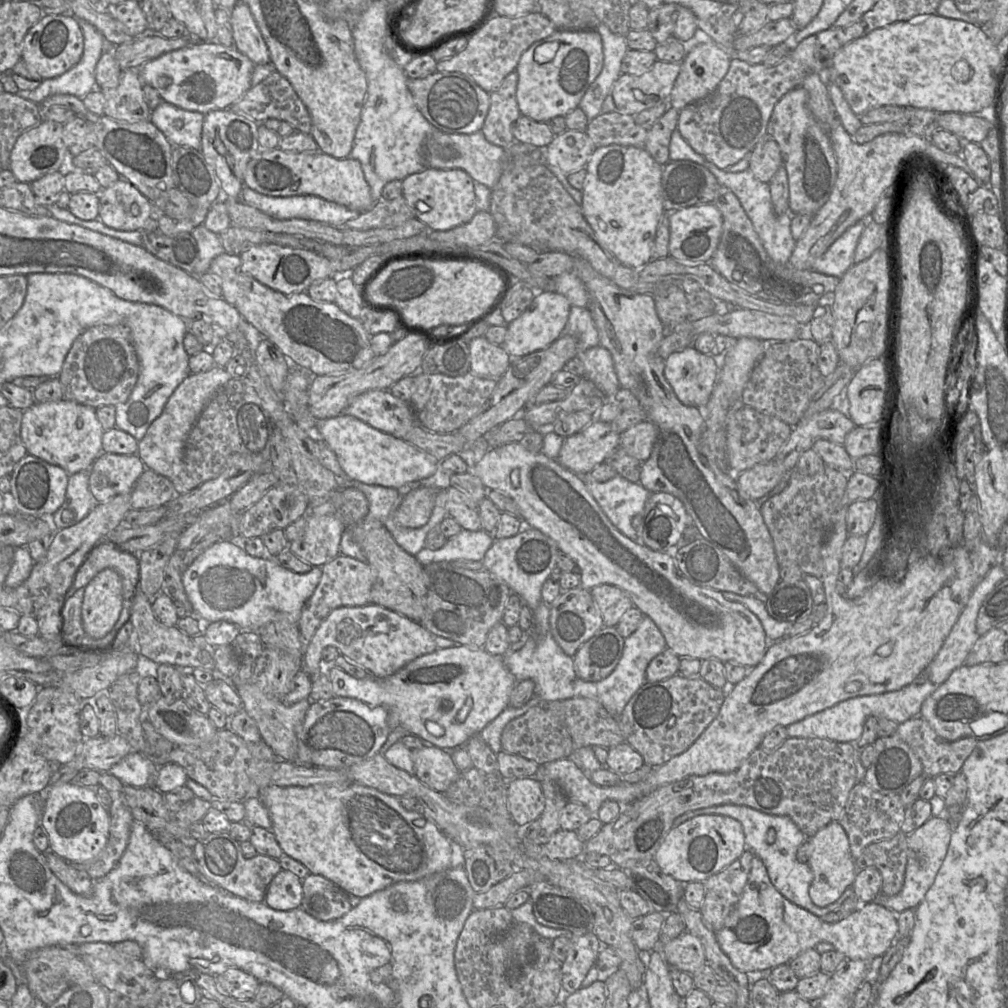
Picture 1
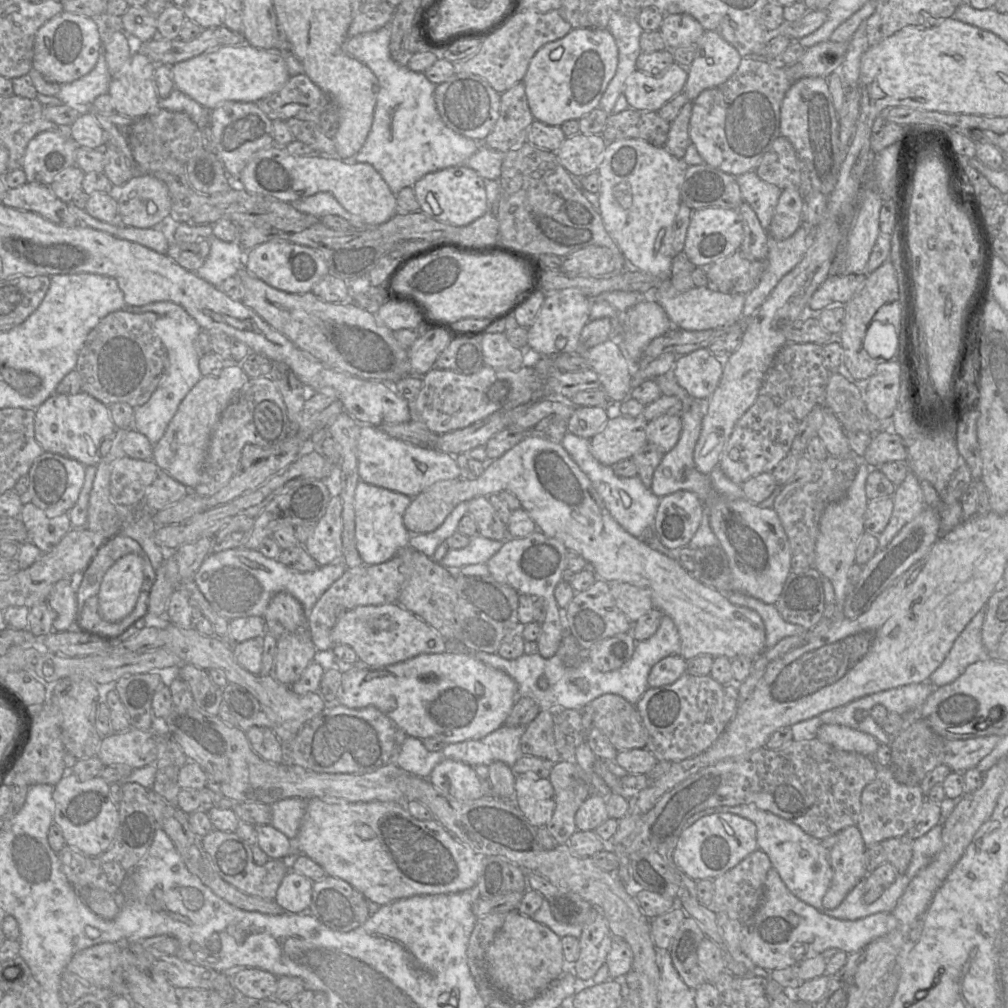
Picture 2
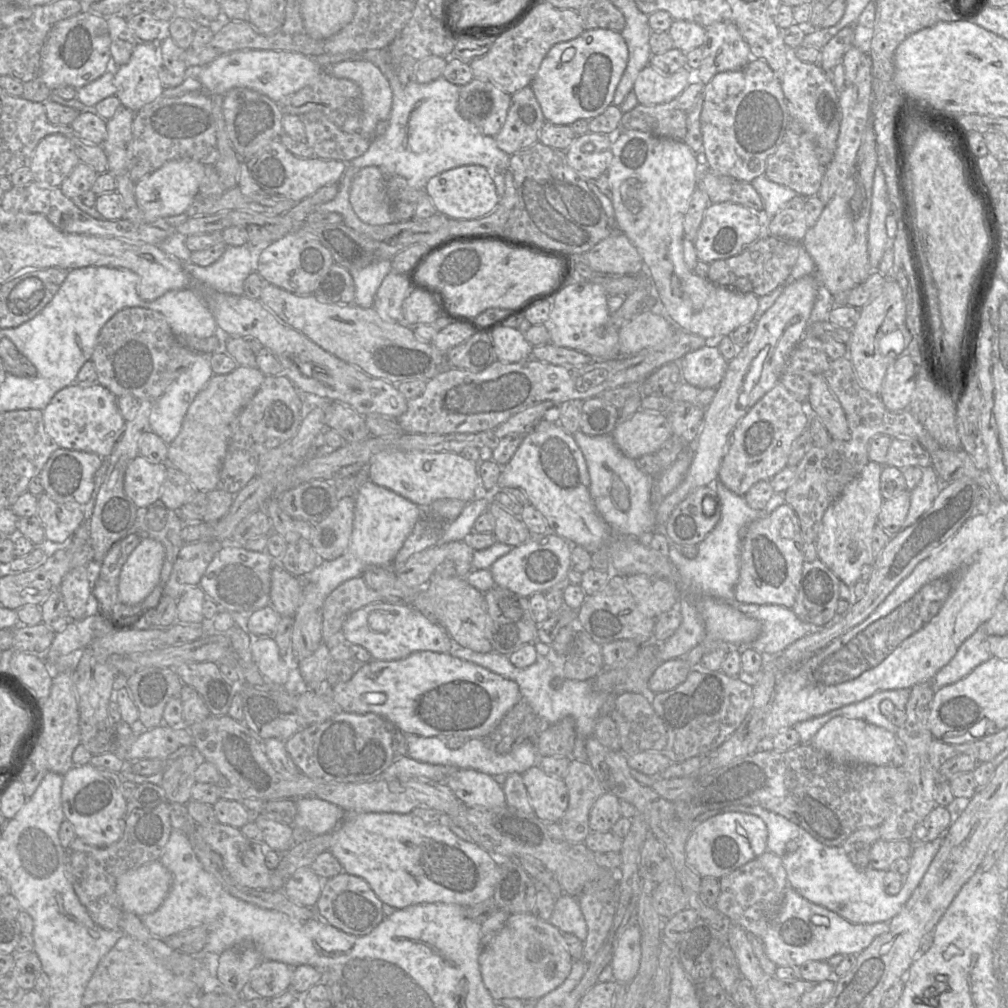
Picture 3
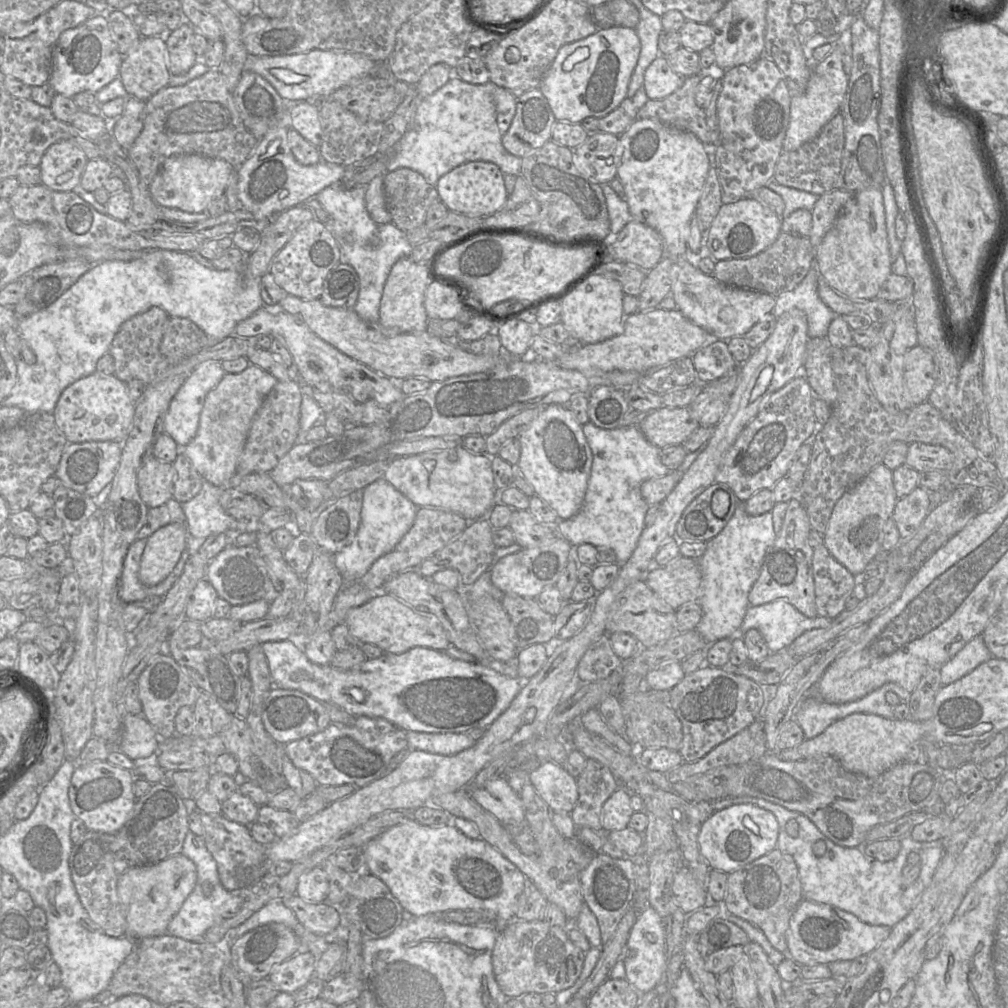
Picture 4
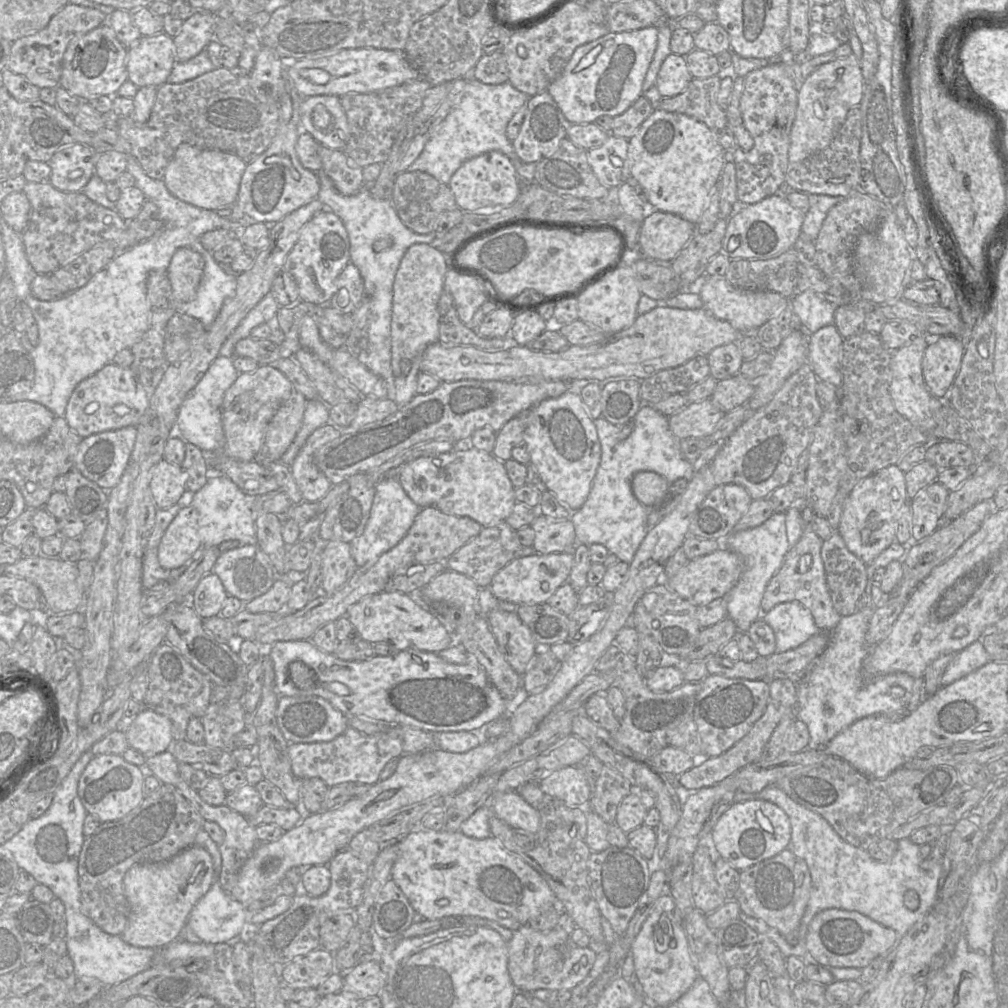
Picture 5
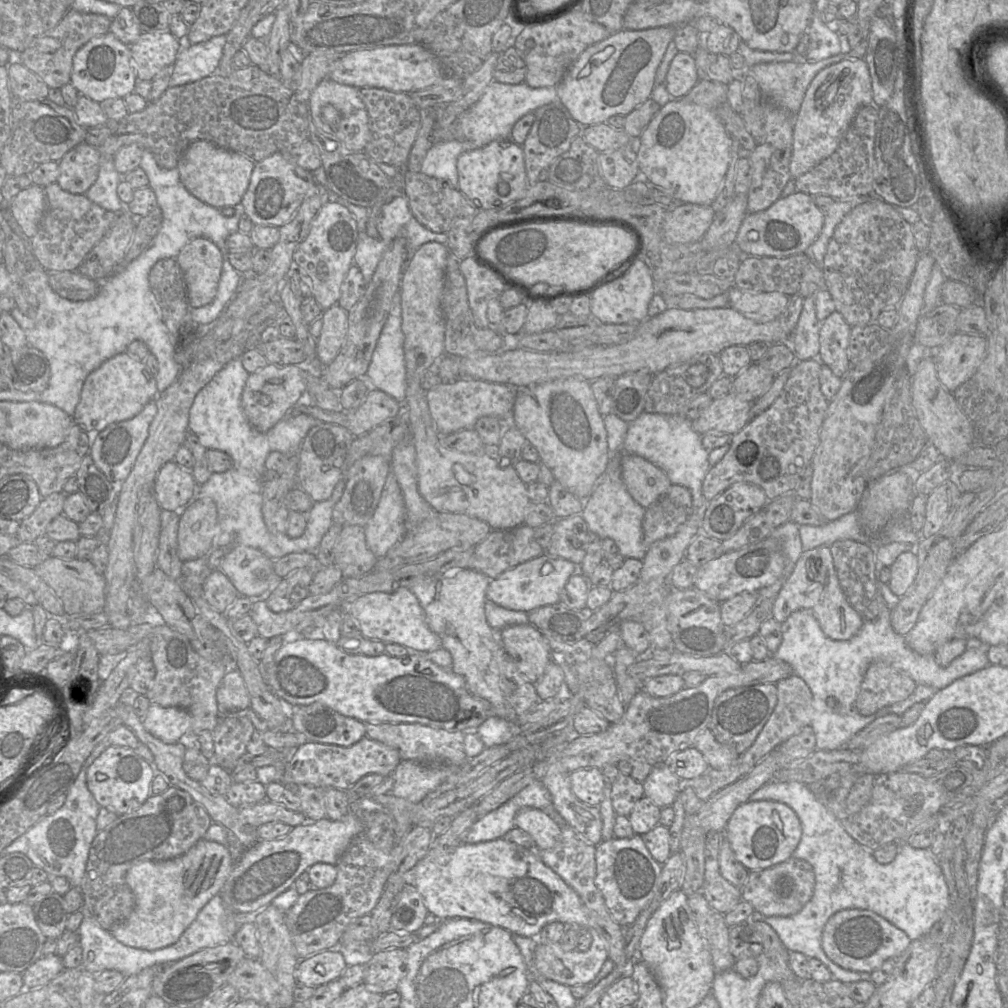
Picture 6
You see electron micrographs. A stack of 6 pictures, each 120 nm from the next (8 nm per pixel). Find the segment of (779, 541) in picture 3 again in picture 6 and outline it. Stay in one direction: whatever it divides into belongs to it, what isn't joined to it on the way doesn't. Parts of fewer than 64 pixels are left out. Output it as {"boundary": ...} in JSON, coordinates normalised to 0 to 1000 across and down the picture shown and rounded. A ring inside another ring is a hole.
{"boundary":[[[814,541],[795,549],[786,567],[779,573],[776,583],[768,594],[766,612],[776,619],[788,606],[794,604],[804,605],[813,617],[816,627],[827,635],[845,633],[857,619],[856,612],[843,600],[833,582],[823,542]]]}

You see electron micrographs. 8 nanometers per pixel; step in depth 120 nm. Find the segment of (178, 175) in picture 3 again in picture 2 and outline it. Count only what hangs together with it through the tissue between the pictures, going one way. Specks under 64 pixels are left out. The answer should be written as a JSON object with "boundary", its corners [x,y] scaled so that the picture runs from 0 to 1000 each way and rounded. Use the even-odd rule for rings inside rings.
{"boundary":[[[134,173],[120,186],[115,186],[114,197],[117,200],[117,220],[122,224],[152,226],[164,216],[168,216],[170,198],[166,184],[149,173]]]}

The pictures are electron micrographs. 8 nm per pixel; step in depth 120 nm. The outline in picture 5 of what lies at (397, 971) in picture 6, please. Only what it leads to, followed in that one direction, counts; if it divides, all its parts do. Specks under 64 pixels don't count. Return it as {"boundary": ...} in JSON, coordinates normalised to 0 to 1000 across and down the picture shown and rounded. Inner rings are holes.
{"boundary":[[[373,952],[361,953],[344,964],[340,964],[338,983],[355,991],[374,988],[382,976],[382,966]]]}

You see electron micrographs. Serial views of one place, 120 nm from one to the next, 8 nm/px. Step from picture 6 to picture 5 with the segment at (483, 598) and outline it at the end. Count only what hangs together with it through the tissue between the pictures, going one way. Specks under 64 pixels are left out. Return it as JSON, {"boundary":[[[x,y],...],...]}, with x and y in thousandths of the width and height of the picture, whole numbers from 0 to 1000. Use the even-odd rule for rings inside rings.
{"boundary":[[[441,565],[438,568],[432,571],[425,578],[425,580],[418,585],[418,589],[419,592],[425,597],[441,597],[454,604],[458,604],[459,607],[461,608],[468,608],[470,606],[472,609],[475,609],[475,600],[474,600],[475,586],[476,586],[476,582],[474,582],[472,578],[465,572],[454,567],[450,567],[448,565]]]}

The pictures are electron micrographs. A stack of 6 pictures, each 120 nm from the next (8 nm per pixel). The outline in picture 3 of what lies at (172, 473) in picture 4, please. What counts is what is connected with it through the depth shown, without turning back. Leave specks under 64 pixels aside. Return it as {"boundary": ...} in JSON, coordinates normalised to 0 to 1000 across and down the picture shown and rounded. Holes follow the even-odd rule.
{"boundary":[[[140,451],[126,462],[123,471],[123,487],[138,503],[146,503],[159,496],[167,460],[151,459]]]}

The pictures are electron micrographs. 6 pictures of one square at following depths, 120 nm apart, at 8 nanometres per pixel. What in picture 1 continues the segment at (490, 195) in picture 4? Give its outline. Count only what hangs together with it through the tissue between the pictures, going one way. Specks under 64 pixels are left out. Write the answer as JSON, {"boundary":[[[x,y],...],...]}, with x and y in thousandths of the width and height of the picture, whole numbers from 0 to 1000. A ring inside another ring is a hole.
{"boundary":[[[458,168],[422,169],[402,176],[399,191],[412,216],[424,223],[428,229],[443,229],[462,222],[474,210],[470,189],[471,180]]]}

